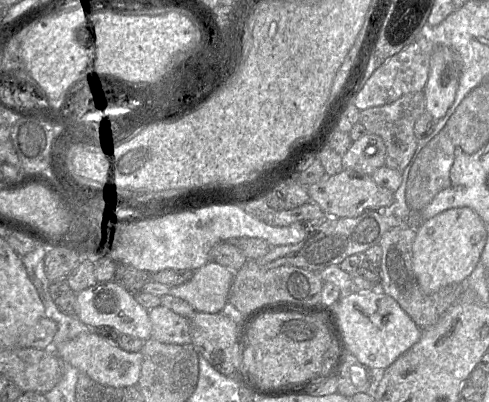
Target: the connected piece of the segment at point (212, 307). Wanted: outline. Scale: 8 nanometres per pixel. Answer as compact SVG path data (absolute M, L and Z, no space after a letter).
M208 261L189 281L170 288L169 294L188 302L196 312L220 313L228 302L233 279L234 271Z

